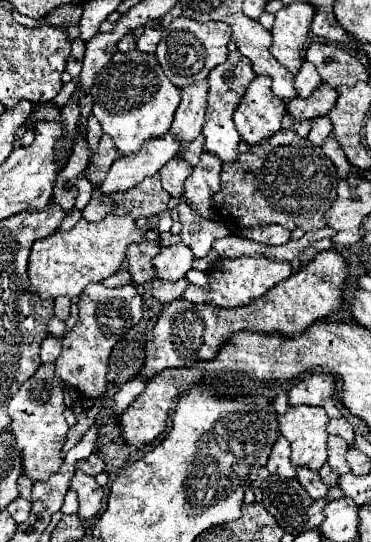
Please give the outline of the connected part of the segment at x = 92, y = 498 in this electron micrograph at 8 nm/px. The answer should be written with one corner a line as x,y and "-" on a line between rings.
76,471
70,487
74,487
78,491
78,497
80,497
80,511
78,515
82,519
90,519
94,515
98,515
102,511
102,497
104,497
104,489
98,487
96,479
82,473
82,471

